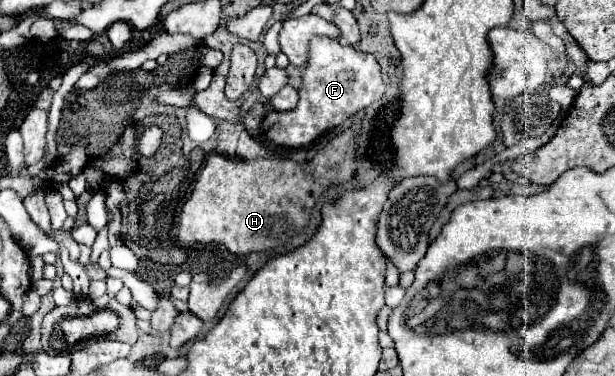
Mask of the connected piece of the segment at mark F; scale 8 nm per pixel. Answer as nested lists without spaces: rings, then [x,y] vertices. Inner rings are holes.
[[[314,37],[310,41],[310,57],[306,71],[302,75],[300,101],[292,111],[272,111],[264,117],[262,131],[268,141],[286,147],[306,147],[324,131],[342,125],[346,119],[354,117],[358,111],[366,109],[378,101],[386,85],[380,75],[380,65],[370,53],[362,53],[354,47],[344,47],[328,37]]]

